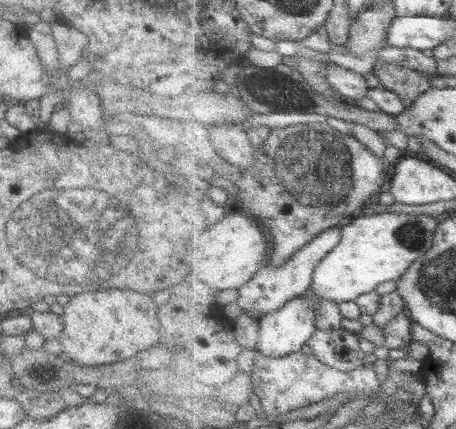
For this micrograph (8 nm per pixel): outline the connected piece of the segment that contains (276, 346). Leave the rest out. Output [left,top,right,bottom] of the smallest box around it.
[256,294,319,357]

